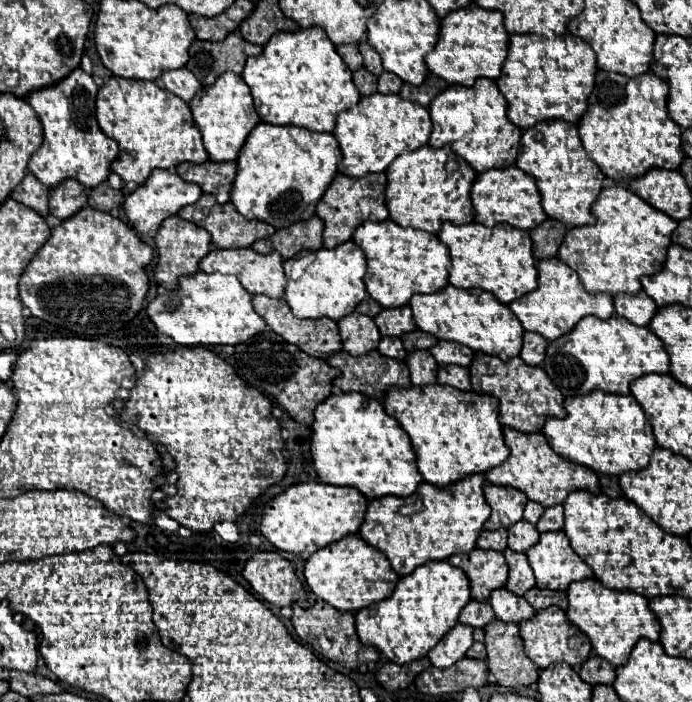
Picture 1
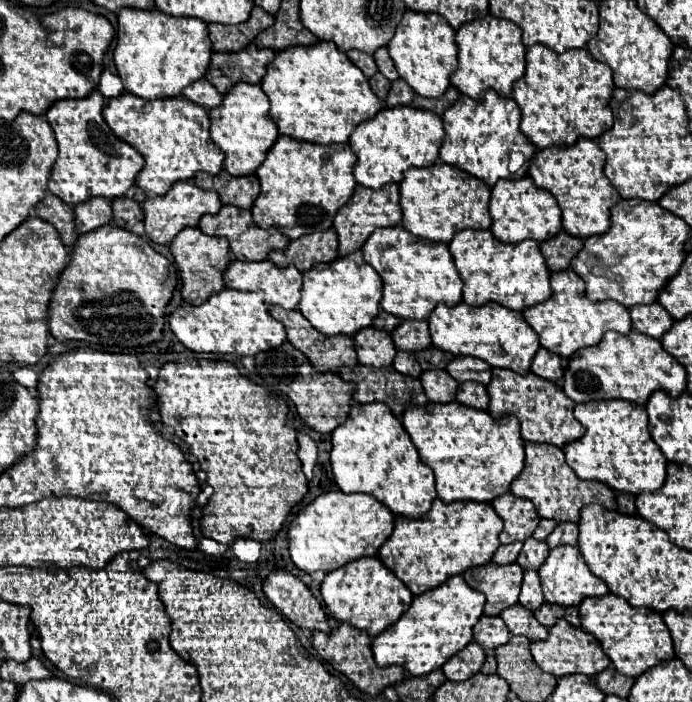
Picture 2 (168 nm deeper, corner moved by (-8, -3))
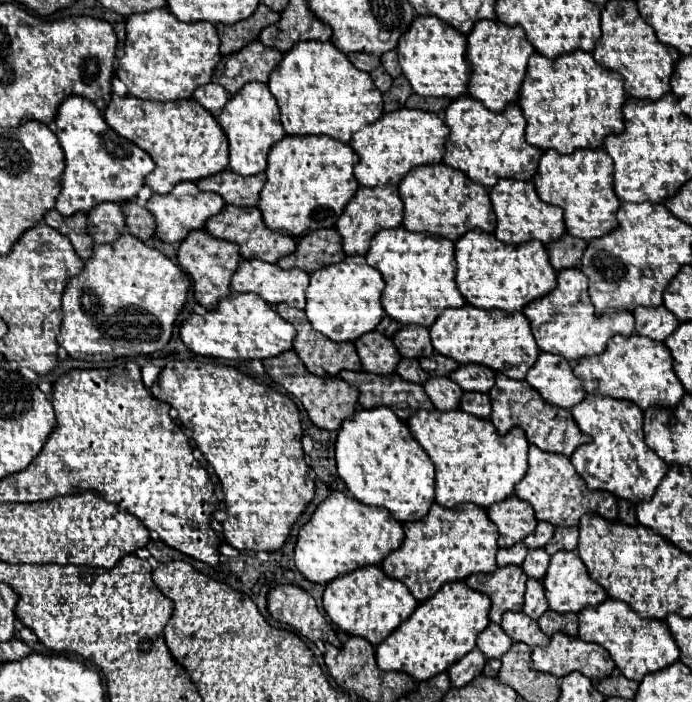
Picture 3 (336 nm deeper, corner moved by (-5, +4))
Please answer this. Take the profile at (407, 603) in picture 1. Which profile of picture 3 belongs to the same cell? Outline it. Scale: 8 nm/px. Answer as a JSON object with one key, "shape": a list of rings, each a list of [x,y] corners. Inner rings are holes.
{"shape":[[[464,582],[444,584],[432,598],[420,602],[398,630],[376,646],[378,668],[406,672],[414,680],[428,680],[444,672],[476,646],[476,636],[488,626],[488,610],[490,598],[486,598],[486,594],[470,590]]]}

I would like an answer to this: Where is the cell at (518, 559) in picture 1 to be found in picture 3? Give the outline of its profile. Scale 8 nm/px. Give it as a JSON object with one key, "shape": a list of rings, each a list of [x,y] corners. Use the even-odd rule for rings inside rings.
{"shape":[[[528,578],[522,612],[526,612],[526,616],[538,620],[546,608],[548,608],[548,602],[546,602],[546,596],[544,596],[542,582],[536,580],[536,578]]]}

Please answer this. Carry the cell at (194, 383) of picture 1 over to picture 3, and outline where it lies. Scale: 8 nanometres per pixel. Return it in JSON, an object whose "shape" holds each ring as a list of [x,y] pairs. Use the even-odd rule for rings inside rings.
{"shape":[[[170,360],[152,384],[150,392],[154,398],[168,402],[178,412],[180,424],[192,430],[196,448],[214,468],[226,502],[228,518],[222,522],[226,542],[236,550],[280,550],[292,524],[314,498],[314,482],[308,478],[308,466],[300,444],[302,428],[298,408],[292,398],[256,382],[252,376],[236,370],[234,366],[196,360]]]}

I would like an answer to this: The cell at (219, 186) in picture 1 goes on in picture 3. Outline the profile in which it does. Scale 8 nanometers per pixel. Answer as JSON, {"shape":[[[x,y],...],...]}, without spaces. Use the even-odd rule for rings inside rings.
{"shape":[[[232,170],[208,176],[198,180],[200,190],[210,190],[220,194],[226,204],[234,206],[256,206],[260,198],[260,190],[266,182],[266,174],[256,174],[256,176],[238,176]]]}

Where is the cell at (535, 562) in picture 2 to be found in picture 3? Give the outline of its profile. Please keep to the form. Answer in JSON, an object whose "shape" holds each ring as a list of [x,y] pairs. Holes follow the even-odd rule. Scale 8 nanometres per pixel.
{"shape":[[[528,550],[524,562],[522,562],[522,570],[530,576],[530,578],[544,578],[546,574],[546,568],[548,568],[548,562],[550,562],[550,556],[546,554],[546,550]]]}

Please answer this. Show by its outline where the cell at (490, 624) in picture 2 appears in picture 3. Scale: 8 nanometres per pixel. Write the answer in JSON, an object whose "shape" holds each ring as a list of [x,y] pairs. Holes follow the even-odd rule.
{"shape":[[[490,622],[490,626],[486,626],[482,634],[478,634],[476,646],[486,654],[486,658],[502,658],[502,654],[512,646],[512,640],[500,624]]]}

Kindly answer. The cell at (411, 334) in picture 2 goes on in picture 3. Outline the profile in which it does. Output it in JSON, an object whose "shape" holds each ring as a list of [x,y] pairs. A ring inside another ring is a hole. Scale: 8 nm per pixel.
{"shape":[[[404,326],[394,334],[392,340],[404,358],[420,358],[434,352],[428,330],[422,326]]]}

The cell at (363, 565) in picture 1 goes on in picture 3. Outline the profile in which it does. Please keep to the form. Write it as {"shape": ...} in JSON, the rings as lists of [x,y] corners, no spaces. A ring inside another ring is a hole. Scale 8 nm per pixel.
{"shape":[[[374,564],[352,570],[350,574],[342,574],[324,586],[324,610],[330,620],[346,634],[362,636],[374,646],[380,644],[392,630],[396,630],[398,624],[404,622],[416,606],[418,602],[410,590],[406,590],[402,582],[394,582],[394,578],[386,578],[382,568]]]}

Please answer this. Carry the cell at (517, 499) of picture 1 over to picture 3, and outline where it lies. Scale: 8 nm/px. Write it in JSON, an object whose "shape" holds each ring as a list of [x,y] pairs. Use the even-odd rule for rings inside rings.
{"shape":[[[510,496],[506,498],[506,502],[498,502],[490,506],[488,516],[498,526],[500,548],[508,548],[524,540],[528,534],[534,532],[538,524],[534,516],[534,508],[528,502],[522,502],[518,496]]]}

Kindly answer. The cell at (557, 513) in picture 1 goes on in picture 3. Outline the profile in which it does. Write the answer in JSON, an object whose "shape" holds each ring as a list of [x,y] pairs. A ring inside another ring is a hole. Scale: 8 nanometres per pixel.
{"shape":[[[556,528],[552,540],[546,544],[546,552],[554,554],[556,550],[576,550],[578,544],[578,528]]]}

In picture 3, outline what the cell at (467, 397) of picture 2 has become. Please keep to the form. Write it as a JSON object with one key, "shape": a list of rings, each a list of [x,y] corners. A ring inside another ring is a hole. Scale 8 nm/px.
{"shape":[[[464,392],[460,408],[478,418],[488,418],[490,416],[490,398],[488,398],[488,394],[474,394],[474,392],[466,394]]]}

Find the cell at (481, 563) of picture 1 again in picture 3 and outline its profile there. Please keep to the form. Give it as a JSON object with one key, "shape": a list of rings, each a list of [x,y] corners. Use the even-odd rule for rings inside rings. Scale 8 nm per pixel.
{"shape":[[[502,566],[490,574],[470,574],[466,584],[472,590],[480,590],[490,596],[490,620],[500,624],[506,610],[522,610],[526,574],[520,566]]]}

